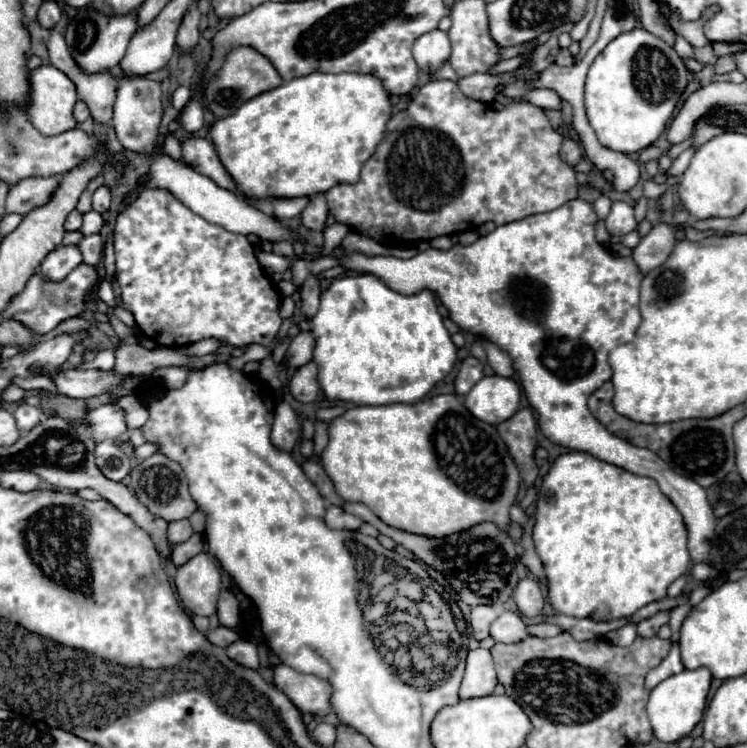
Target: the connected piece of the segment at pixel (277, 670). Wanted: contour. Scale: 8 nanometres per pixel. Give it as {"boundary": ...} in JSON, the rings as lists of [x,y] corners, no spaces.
{"boundary":[[[281,663],[273,667],[273,683],[297,705],[301,713],[311,713],[317,717],[325,717],[327,713],[331,713],[331,687],[327,681],[315,675],[299,673],[293,667]]]}

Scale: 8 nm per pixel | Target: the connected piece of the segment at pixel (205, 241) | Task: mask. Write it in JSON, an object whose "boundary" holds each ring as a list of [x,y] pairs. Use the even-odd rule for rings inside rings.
{"boundary":[[[145,189],[139,193],[137,201],[131,203],[125,211],[121,211],[117,215],[117,223],[115,223],[115,257],[117,257],[117,283],[121,287],[123,293],[123,305],[127,311],[133,313],[137,327],[143,331],[145,337],[155,339],[157,345],[163,347],[185,347],[189,343],[201,341],[201,339],[217,339],[223,345],[233,345],[233,347],[247,347],[253,343],[259,345],[269,345],[275,337],[275,333],[281,327],[281,317],[279,317],[279,303],[281,303],[281,295],[277,291],[277,287],[271,283],[271,279],[267,277],[267,273],[259,267],[257,257],[255,257],[255,249],[249,243],[249,239],[245,235],[235,235],[229,233],[225,229],[221,229],[219,225],[213,225],[209,221],[205,221],[203,217],[195,215],[189,207],[181,205],[181,201],[177,201],[171,193],[165,193],[165,189]]]}

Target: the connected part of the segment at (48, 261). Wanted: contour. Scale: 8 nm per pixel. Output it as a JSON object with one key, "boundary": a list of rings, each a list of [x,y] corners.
{"boundary":[[[72,245],[57,247],[45,257],[45,261],[39,267],[39,273],[47,281],[63,281],[83,261],[80,253],[74,251],[72,247]]]}

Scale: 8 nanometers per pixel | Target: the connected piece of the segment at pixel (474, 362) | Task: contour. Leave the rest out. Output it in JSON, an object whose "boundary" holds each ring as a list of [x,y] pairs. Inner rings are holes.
{"boundary":[[[469,355],[467,359],[463,359],[463,363],[459,367],[459,373],[455,377],[455,393],[465,395],[481,377],[483,377],[481,361]]]}

